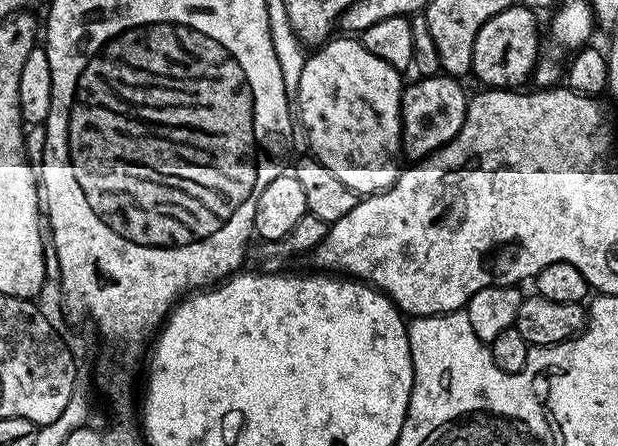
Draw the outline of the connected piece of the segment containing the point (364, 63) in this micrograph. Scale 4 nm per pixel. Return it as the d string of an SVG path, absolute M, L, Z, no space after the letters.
M339 35L334 39L328 40L326 43L318 46L314 50L315 53L303 65L303 70L299 73L299 86L294 86L293 97L299 100L299 109L297 105L297 121L303 124L303 129L307 132L307 141L311 144L310 152L315 160L320 161L325 167L329 167L329 171L333 171L333 175L337 175L337 179L341 179L341 183L345 183L345 187L349 187L355 193L360 195L370 195L373 193L384 193L386 189L392 189L395 180L400 175L401 154L403 151L403 120L401 119L401 99L403 98L403 90L405 81L402 81L400 70L394 69L389 63L385 63L385 59L377 59L377 55L373 55L373 51L369 51L363 46L362 40L356 39L351 35Z

